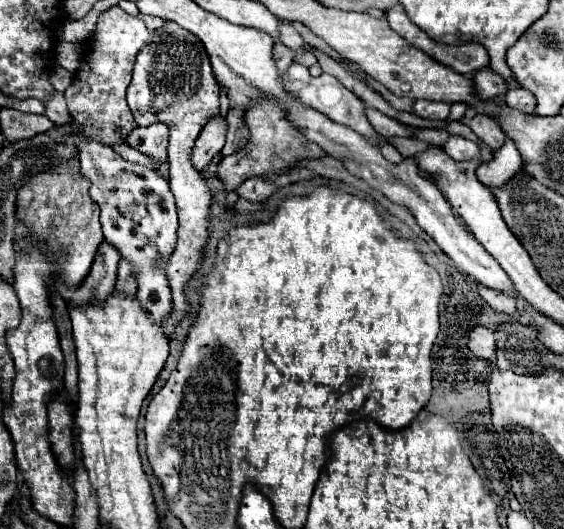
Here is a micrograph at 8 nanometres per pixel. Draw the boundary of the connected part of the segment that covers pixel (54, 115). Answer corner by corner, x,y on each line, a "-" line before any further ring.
54,93
50,101
44,103
46,105
46,117
50,121
54,121
56,125
70,125
72,119
70,119
70,111
66,107
66,101
64,101
64,95
62,93

